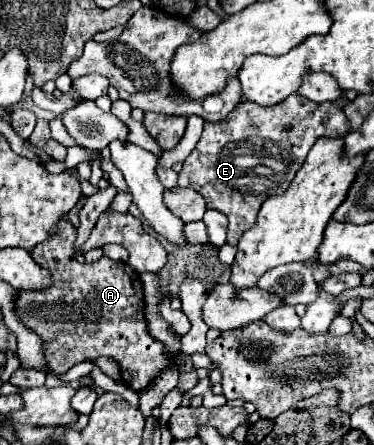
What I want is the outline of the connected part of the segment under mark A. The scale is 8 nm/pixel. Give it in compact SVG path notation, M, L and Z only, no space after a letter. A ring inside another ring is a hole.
M60 221L56 233L30 251L40 267L52 271L54 287L44 291L20 291L16 315L44 339L46 359L56 375L66 373L80 361L94 361L104 355L120 363L124 383L140 393L154 383L164 367L174 365L164 345L148 333L142 281L128 263L118 263L110 257L102 257L96 263L76 261L74 241L76 229L72 223Z

